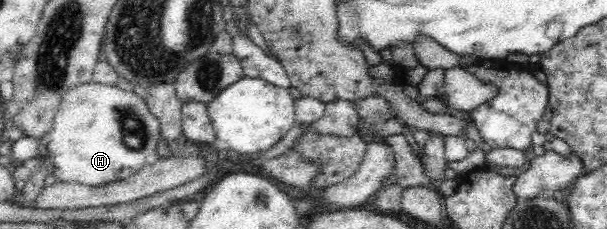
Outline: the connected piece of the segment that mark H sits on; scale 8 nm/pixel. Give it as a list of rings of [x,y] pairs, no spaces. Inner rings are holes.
[[[96,82],[66,91],[52,129],[39,141],[38,160],[56,180],[98,187],[126,179],[146,165],[160,140],[160,124],[134,91]]]

